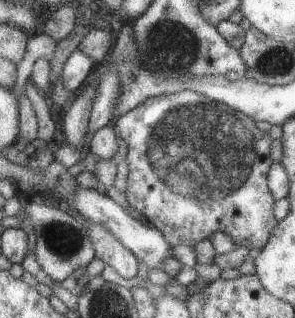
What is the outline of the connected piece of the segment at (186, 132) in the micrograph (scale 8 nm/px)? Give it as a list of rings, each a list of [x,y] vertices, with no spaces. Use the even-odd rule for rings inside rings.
[[[190,90],[145,99],[112,122],[118,137],[127,144],[124,191],[127,203],[164,236],[171,248],[187,245],[193,249],[209,239],[212,232],[223,231],[236,247],[261,249],[277,220],[272,214],[275,199],[267,186],[267,171],[271,164],[268,146],[272,139],[254,123],[242,112]]]

